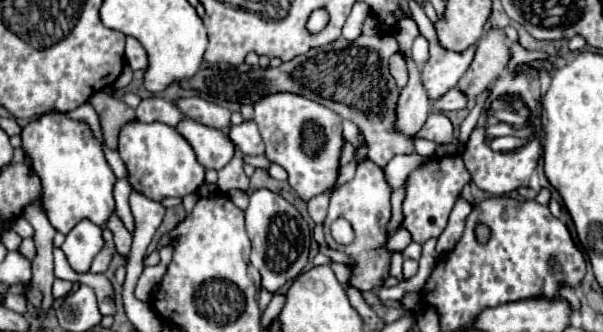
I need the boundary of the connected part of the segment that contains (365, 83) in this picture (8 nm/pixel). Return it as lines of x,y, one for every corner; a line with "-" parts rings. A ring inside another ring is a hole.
376,26
364,28
364,32
354,40
348,42
344,38
308,50
302,56
296,56
288,62
282,62
278,68
252,68
252,70
238,70
238,68
218,68
208,66
198,70
192,78
182,80
180,88
184,90
200,90
214,100
228,100
238,104
254,104
260,98
276,92
292,92
300,94
308,100
320,102
322,106
334,110
344,120
352,120
362,132
370,146
368,158
376,162
380,168
398,156
398,154
414,154
414,140
404,138
396,130
396,102
400,88
396,80
390,76
388,60
398,52
398,42
394,36
384,36

